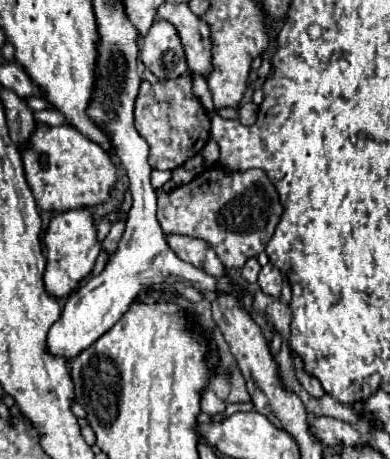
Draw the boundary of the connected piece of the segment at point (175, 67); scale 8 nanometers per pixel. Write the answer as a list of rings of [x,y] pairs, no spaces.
[[[154,20],[140,46],[140,60],[156,78],[174,80],[188,70],[176,28],[168,22]]]

